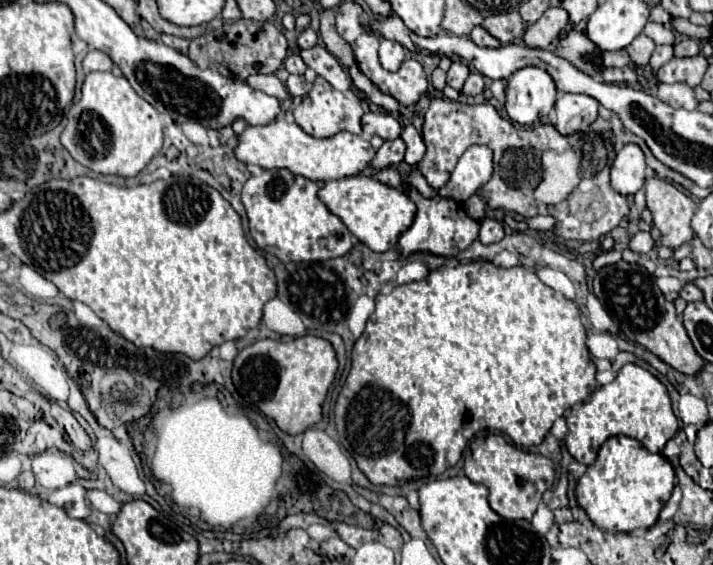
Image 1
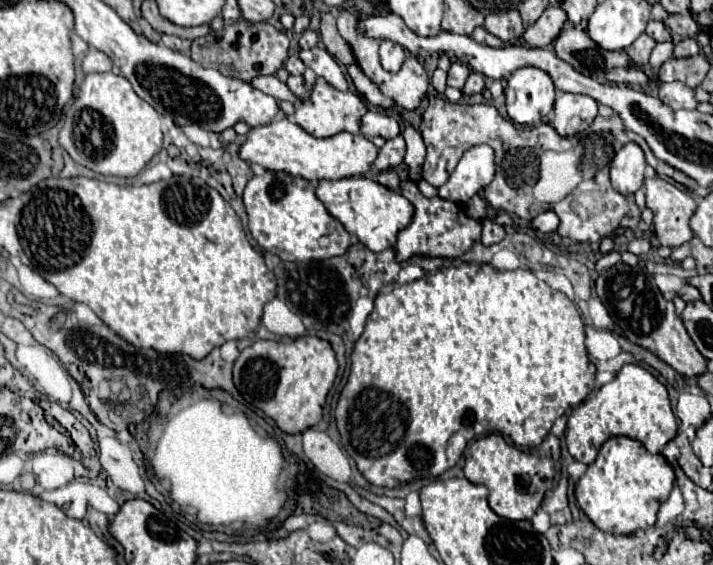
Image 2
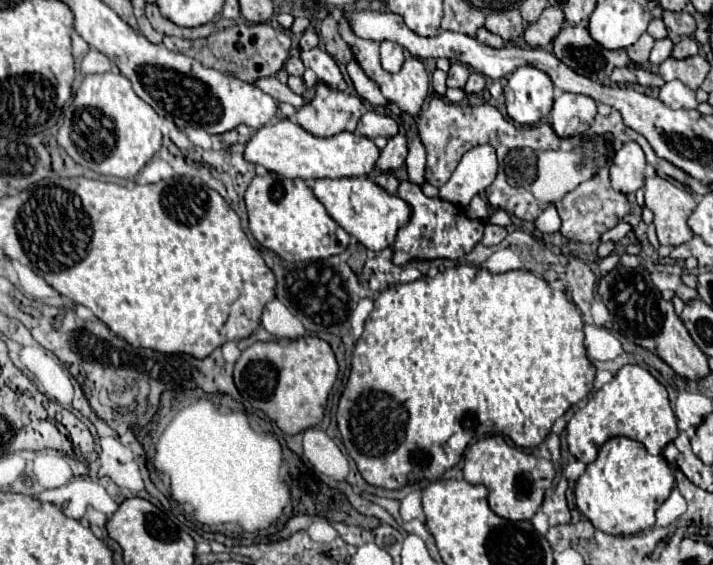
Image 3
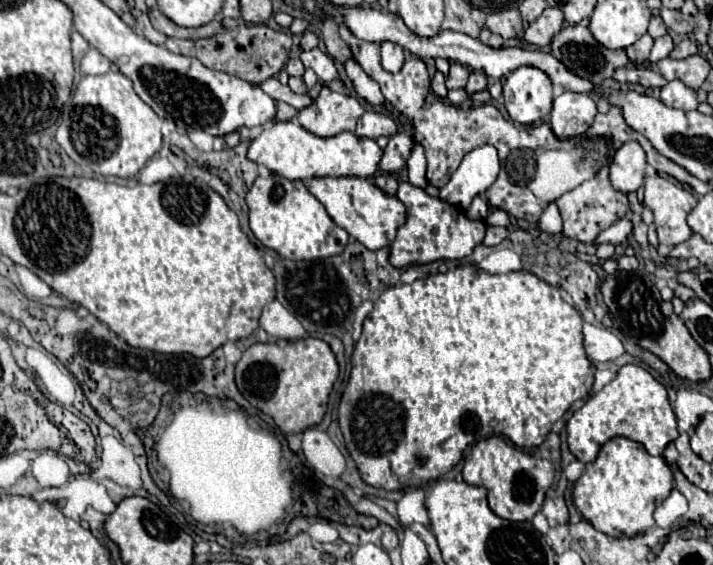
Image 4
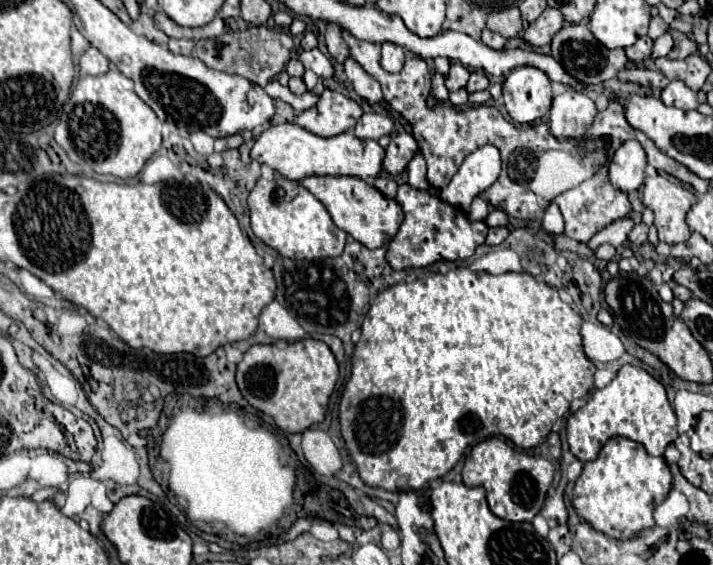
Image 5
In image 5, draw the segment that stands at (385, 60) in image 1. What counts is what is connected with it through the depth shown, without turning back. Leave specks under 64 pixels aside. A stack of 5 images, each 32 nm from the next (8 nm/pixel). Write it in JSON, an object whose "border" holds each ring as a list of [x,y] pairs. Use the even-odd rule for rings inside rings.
{"border":[[[384,42],[382,44],[382,60],[380,60],[382,68],[386,72],[400,72],[404,66],[404,50],[398,44],[392,42]]]}

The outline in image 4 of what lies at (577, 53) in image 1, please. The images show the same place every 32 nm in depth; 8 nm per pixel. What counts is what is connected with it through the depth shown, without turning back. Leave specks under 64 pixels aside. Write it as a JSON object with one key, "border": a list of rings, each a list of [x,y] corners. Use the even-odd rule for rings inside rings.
{"border":[[[566,24],[566,26],[552,38],[552,54],[554,54],[568,70],[572,70],[574,74],[578,74],[578,76],[582,76],[582,78],[586,78],[586,80],[590,80],[590,82],[594,82],[594,84],[600,84],[602,80],[612,78],[612,74],[614,74],[616,68],[622,68],[622,66],[628,64],[628,56],[626,56],[624,50],[608,50],[608,48],[604,48],[602,44],[598,44],[598,42],[592,38],[590,30],[588,30],[586,26],[582,26],[582,24],[576,24],[576,26]]]}

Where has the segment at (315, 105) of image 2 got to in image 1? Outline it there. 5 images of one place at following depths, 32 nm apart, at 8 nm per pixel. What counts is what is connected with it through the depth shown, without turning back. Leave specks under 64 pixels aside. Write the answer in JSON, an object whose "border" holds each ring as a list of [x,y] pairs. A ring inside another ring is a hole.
{"border":[[[316,78],[314,84],[312,84],[312,90],[296,104],[296,108],[292,110],[292,118],[294,122],[304,130],[308,132],[310,136],[314,138],[328,138],[328,136],[334,136],[342,130],[346,132],[352,132],[352,134],[362,134],[362,124],[360,124],[360,118],[362,118],[364,110],[360,106],[360,100],[358,96],[352,92],[352,90],[346,90],[346,92],[340,92],[336,88],[332,88],[324,78]]]}

